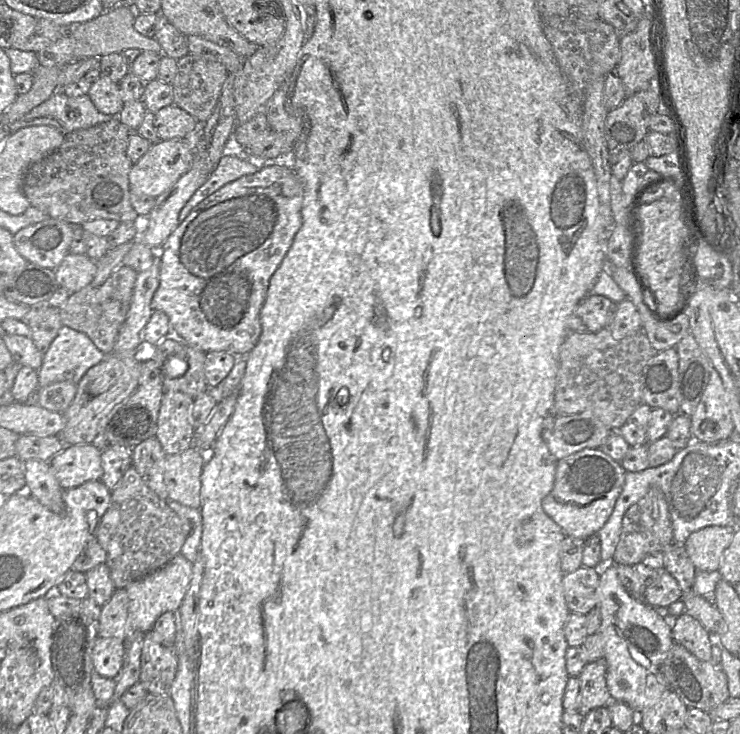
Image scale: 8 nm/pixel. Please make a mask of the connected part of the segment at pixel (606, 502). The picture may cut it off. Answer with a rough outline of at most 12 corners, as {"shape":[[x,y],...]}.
{"shape":[[599,448],[557,460],[543,510],[566,536],[607,522],[626,470]]}

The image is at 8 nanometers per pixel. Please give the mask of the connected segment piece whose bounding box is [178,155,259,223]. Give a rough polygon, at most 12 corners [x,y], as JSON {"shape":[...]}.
{"shape":[[222,155],[206,182],[181,209],[179,223],[224,185],[259,168],[245,157]]}

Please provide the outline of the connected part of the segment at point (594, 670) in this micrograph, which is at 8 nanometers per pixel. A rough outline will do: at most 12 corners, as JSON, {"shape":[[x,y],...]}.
{"shape":[[603,659],[578,676],[579,708],[585,716],[613,699]]}

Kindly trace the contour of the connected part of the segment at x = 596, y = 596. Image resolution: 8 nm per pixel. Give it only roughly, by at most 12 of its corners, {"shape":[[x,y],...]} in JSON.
{"shape":[[600,568],[565,573],[570,613],[587,615],[600,600]]}

